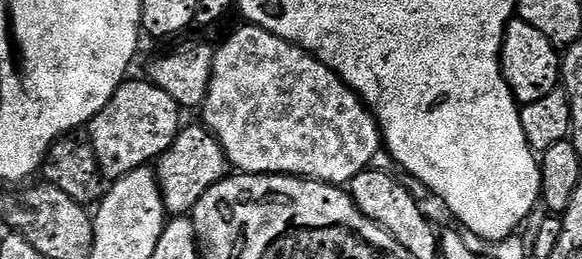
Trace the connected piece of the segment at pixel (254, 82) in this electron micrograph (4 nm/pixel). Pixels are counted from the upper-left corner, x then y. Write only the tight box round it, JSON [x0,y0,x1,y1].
[202,26,382,186]

